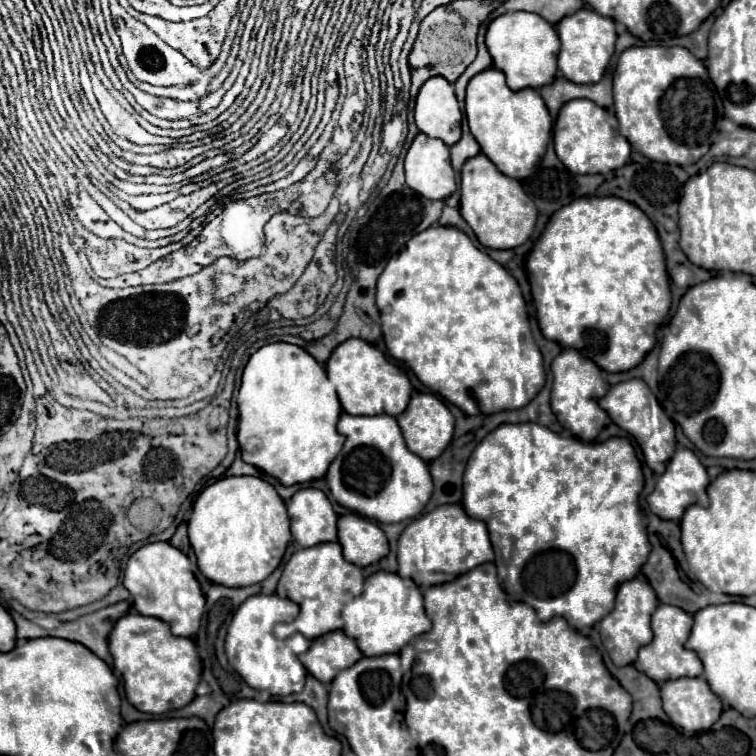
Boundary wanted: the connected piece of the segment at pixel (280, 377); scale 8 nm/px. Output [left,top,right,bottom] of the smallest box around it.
[239,343,345,487]

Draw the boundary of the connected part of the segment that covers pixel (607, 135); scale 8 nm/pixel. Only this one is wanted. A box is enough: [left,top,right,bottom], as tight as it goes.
[553,101,631,175]

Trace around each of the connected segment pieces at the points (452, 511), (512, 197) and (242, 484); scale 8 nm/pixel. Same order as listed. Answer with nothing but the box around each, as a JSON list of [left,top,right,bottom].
[[399,505,493,589],[459,153,537,249],[189,477,291,587]]

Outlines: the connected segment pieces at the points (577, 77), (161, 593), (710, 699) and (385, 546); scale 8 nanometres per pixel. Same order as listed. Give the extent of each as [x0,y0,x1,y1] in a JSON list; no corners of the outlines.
[[557,9,615,83],[123,543,205,637],[661,677,723,736],[337,513,389,567]]

